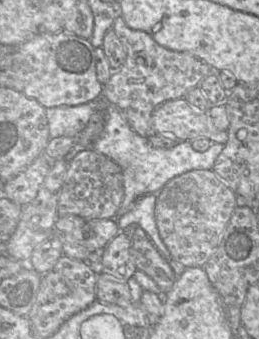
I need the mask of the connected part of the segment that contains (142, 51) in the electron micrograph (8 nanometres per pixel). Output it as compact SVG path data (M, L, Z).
M122 16L114 19L111 29L125 47L126 60L119 71L112 74L103 85L101 96L116 106L136 134L148 139L155 134L151 126L153 111L166 101L184 98L213 69L187 52L177 52L160 46L146 32L128 27Z

